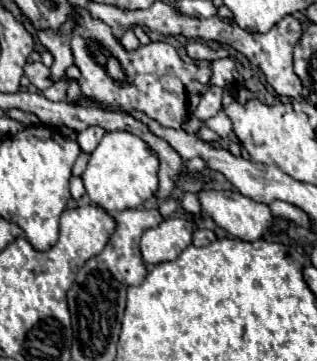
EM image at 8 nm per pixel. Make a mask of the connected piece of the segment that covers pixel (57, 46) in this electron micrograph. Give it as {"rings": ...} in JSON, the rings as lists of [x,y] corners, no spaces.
{"rings":[[[67,22],[63,26],[63,32],[51,32],[51,30],[45,30],[45,32],[37,32],[39,34],[39,40],[41,44],[53,54],[55,62],[51,66],[51,76],[55,80],[61,80],[65,78],[65,70],[73,64],[73,56],[71,56],[71,48],[69,48],[69,38],[67,38],[67,32],[71,30],[71,22]]]}

